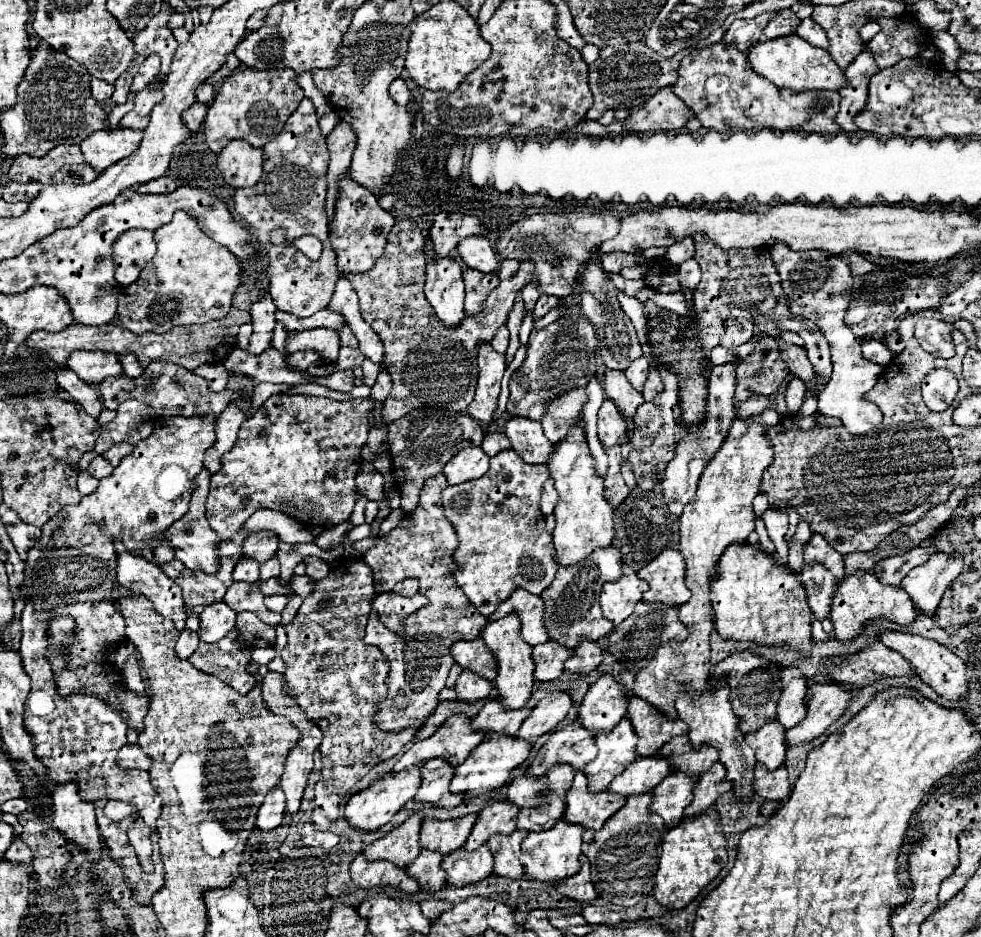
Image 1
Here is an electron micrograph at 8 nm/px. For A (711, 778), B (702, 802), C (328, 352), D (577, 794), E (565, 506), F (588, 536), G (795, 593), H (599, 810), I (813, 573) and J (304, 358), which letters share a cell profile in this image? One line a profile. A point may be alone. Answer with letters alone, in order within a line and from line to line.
A B
C
D H
E F
G
I
J

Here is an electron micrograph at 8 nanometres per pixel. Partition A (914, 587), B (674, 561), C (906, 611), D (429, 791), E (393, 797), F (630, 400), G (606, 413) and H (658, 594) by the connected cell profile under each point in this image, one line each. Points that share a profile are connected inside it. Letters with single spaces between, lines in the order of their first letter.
A
B H
C
D
E
F
G

